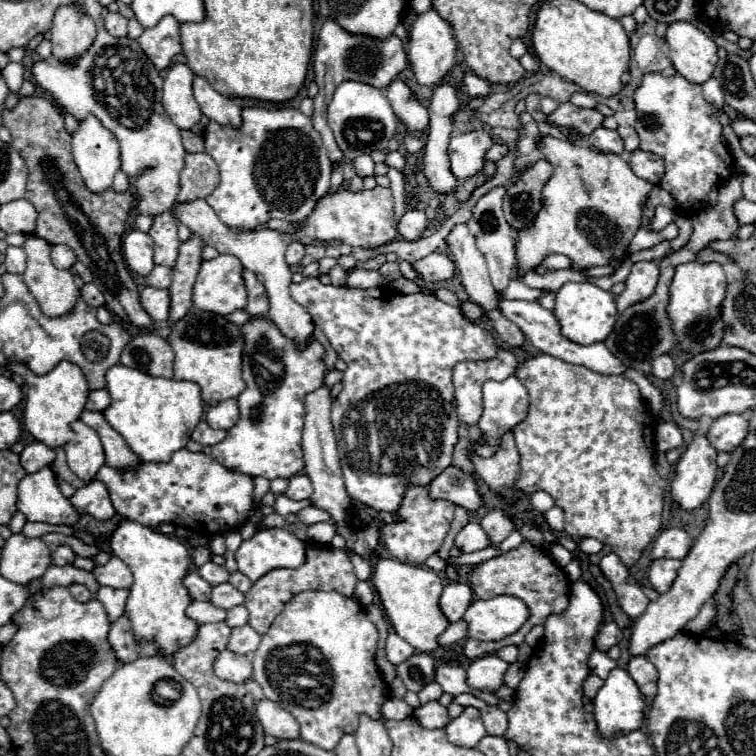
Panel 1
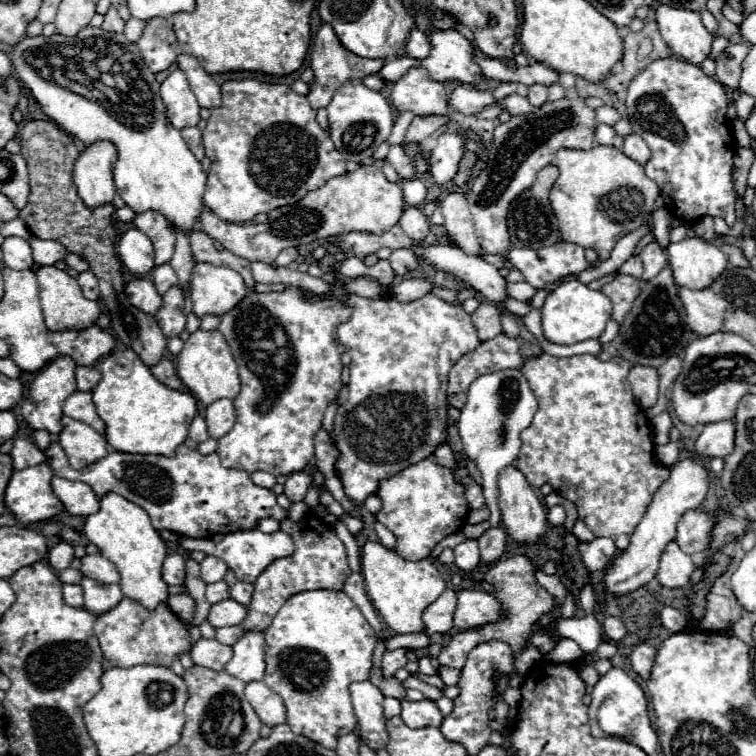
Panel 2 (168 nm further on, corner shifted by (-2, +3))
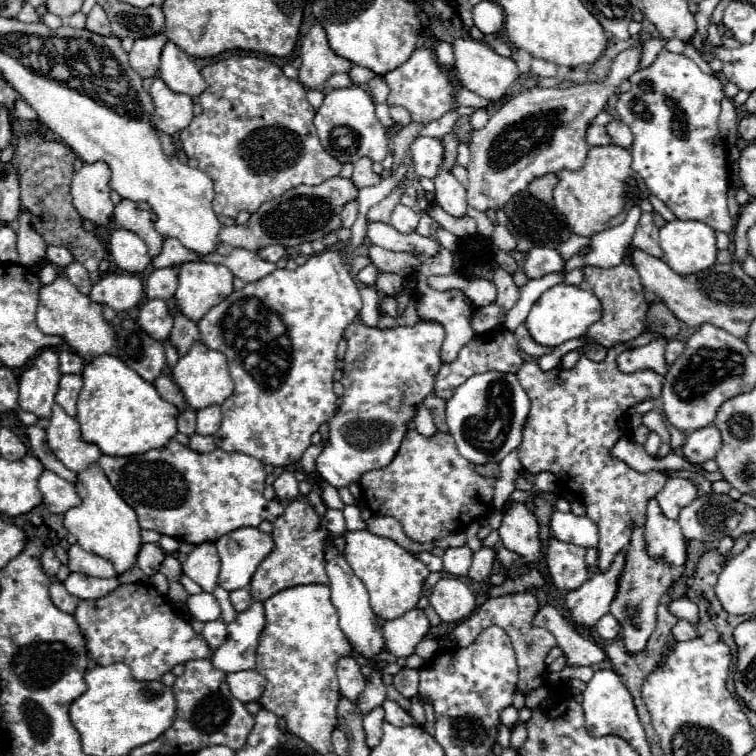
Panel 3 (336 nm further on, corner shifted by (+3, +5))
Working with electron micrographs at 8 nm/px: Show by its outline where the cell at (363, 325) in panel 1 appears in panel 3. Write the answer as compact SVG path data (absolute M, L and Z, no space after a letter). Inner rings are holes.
M356 314L352 324L344 330L344 338L348 344L346 358L344 358L344 396L342 404L336 412L336 416L328 422L330 424L330 436L328 446L324 446L322 454L316 458L316 472L334 488L348 488L350 484L358 482L366 472L384 468L392 462L396 452L400 450L400 444L408 432L410 422L416 418L418 404L434 392L436 376L442 368L442 342L446 338L446 332L440 322L420 320L414 326L396 326L396 328L378 328L378 326L366 326Z

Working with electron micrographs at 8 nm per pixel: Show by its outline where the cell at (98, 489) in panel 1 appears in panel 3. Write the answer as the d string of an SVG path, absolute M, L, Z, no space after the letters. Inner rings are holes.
M50 470L42 472L42 476L38 480L38 488L44 496L44 504L54 514L64 514L66 510L80 504L80 496L76 492L76 486L72 482L56 476Z

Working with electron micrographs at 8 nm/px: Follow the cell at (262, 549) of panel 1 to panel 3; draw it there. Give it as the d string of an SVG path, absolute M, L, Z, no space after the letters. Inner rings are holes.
M238 528L216 540L216 548L222 562L218 584L232 592L250 584L258 564L274 550L274 540L258 528Z

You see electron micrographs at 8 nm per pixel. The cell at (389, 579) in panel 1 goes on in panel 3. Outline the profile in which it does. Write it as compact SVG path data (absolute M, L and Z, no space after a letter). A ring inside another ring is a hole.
M368 530L346 532L346 560L352 566L354 574L364 582L370 594L370 606L382 620L396 620L408 610L416 608L422 596L424 580L430 574L428 566L416 560L408 550L392 540L374 536Z

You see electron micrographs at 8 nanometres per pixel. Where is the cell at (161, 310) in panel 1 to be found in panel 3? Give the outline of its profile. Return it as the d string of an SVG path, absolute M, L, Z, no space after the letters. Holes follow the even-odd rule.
M110 274L94 284L90 298L98 304L108 304L116 312L136 308L144 298L144 286L138 276Z

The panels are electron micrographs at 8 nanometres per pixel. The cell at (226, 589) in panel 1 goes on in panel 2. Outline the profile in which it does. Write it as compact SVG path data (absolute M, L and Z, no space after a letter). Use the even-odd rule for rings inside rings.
M223 580L207 586L207 602L209 602L209 604L221 602L221 600L225 600L227 596L229 596L229 588L227 588L227 584L225 584Z

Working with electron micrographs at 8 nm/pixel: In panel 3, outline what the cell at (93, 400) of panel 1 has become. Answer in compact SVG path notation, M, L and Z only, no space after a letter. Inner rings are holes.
M60 352L58 358L60 358L62 374L82 374L86 366L86 362L78 354L72 354L72 352Z

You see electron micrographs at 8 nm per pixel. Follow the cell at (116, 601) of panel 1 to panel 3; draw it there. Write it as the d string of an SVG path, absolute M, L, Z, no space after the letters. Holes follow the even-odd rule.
M70 574L68 580L64 582L66 590L80 598L80 600L98 600L98 598L104 598L108 596L114 588L120 586L118 578L104 578L104 580L96 580L92 576L84 576L84 574Z

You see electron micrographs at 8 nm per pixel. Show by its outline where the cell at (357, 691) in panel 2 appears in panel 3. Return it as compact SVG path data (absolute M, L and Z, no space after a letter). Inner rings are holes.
M350 656L338 662L338 682L340 682L340 694L350 702L358 704L358 698L364 692L366 678L362 676L360 664L356 662L356 658Z

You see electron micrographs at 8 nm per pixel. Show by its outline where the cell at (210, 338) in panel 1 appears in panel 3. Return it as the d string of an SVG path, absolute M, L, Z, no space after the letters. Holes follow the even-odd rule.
M196 340L184 356L180 356L176 366L172 368L172 376L174 376L176 384L180 386L186 402L194 410L206 408L208 404L222 404L234 390L234 382L232 382L230 372L228 372L226 356L222 352L218 352L218 350L210 350L200 340Z

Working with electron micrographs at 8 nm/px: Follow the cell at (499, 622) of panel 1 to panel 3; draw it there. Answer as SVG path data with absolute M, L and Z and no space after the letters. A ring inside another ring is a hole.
M442 578L432 594L430 604L442 622L460 622L476 610L476 598L468 586L456 578Z

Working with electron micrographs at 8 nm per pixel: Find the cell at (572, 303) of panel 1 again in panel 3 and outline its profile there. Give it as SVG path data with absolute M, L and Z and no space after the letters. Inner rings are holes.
M560 282L560 284L552 286L550 290L546 290L538 298L538 302L532 306L524 324L538 344L548 346L548 348L556 348L556 346L564 344L566 340L584 336L588 332L588 328L600 318L600 314L602 314L600 300L592 292Z

